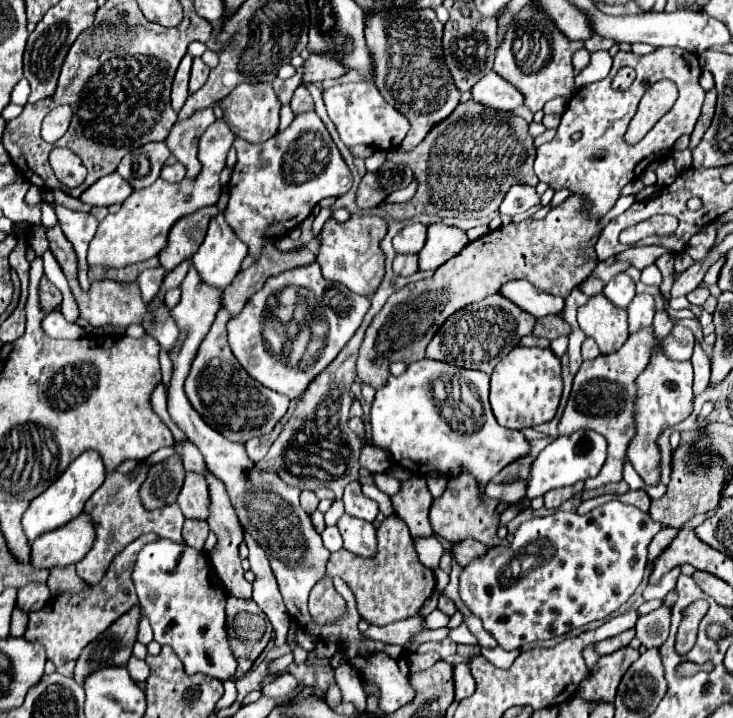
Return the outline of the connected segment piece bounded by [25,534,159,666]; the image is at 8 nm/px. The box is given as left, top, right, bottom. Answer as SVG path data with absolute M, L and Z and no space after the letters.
M147 534L135 542L131 542L121 554L117 554L117 558L113 558L109 570L105 572L101 582L97 586L89 586L83 596L61 596L61 598L53 598L49 600L43 610L39 612L31 612L29 614L29 624L25 630L25 640L29 642L39 642L41 646L45 646L47 658L55 664L61 666L67 660L77 660L77 656L81 654L81 650L95 640L105 628L109 628L119 616L123 616L125 612L131 610L131 606L135 606L137 594L135 594L135 586L133 586L133 566L137 560L137 552L147 544L147 542L155 542L159 540L157 534Z

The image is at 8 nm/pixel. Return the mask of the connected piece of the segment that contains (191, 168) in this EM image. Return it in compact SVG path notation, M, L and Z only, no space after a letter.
M213 108L199 110L189 120L177 122L171 128L171 134L165 140L167 144L171 144L171 154L187 168L187 176L185 178L189 178L189 180L197 178L197 174L201 172L201 162L197 158L197 144L199 144L201 134L213 122L215 122Z

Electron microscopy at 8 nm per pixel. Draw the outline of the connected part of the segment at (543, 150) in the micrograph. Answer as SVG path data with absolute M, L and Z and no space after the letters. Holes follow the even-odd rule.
M655 48L651 54L637 56L633 52L617 52L613 58L613 68L607 78L583 86L569 100L567 110L561 116L557 136L537 148L535 174L541 182L547 182L553 190L571 190L573 194L585 194L585 210L603 218L621 196L623 186L639 178L647 164L665 158L671 152L675 140L681 134L691 134L705 98L705 90L699 86L701 66L695 54L677 48ZM621 66L631 66L637 72L635 82L623 94L607 94L607 86ZM669 78L679 88L679 98L673 108L659 118L659 122L647 132L647 136L637 144L625 142L625 130L637 112L639 100L643 98L649 84ZM573 132L581 132L579 140L571 140Z

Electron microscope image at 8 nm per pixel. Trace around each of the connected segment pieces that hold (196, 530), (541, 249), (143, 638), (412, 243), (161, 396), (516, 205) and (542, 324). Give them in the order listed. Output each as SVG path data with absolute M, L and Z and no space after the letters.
M185 520L185 526L183 526L183 538L185 538L185 544L189 544L191 548L195 550L203 550L203 544L207 540L207 534L209 534L209 526L207 522L201 522L201 520Z
M569 196L561 206L549 210L543 220L525 220L507 224L499 230L469 242L457 256L447 260L427 280L411 282L391 294L379 314L367 328L357 358L357 376L361 382L379 390L389 378L389 364L417 362L425 356L429 340L435 336L447 316L471 302L495 294L509 280L527 280L541 292L567 298L571 288L581 284L597 266L595 242L601 226L583 210L581 196Z
M143 616L141 618L141 622L139 622L139 630L137 630L139 634L137 634L137 640L139 642L143 642L143 644L149 644L151 640L153 640L153 630L151 630L151 624L149 624L149 620Z
M411 224L405 226L395 238L393 248L397 254L419 254L419 250L425 246L425 232L427 228L423 224Z
M159 382L157 386L155 386L155 390L153 390L153 394L151 394L151 408L159 414L159 418L173 430L173 436L175 436L175 440L183 440L185 438L185 434L177 428L177 424L169 418L169 414L167 414L167 386L163 384L163 382Z
M511 186L509 192L505 194L505 200L499 208L501 214L507 214L507 216L515 216L519 212L525 212L529 210L531 206L537 206L539 204L539 196L535 192L535 188L531 186Z
M545 316L545 318L537 320L533 334L543 336L543 338L547 338L547 340L555 340L555 338L559 338L559 336L569 334L569 330L571 330L571 328L569 328L569 324L567 324L563 318L559 318L559 316Z

